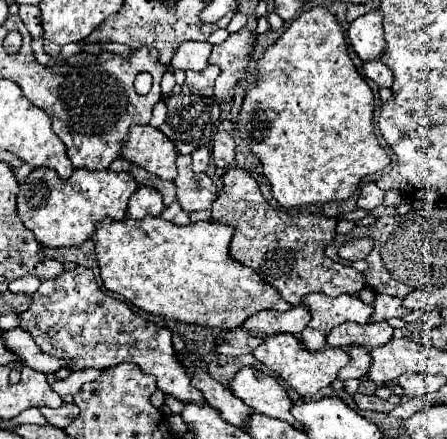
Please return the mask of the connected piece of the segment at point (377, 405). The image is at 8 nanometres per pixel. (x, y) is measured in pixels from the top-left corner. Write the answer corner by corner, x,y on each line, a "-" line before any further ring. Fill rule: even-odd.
353,394
353,400
355,404
361,408
361,410
373,410
373,412
389,412
393,408
393,404
389,404
387,400
381,400
377,398
375,394
373,396
365,396
365,394

